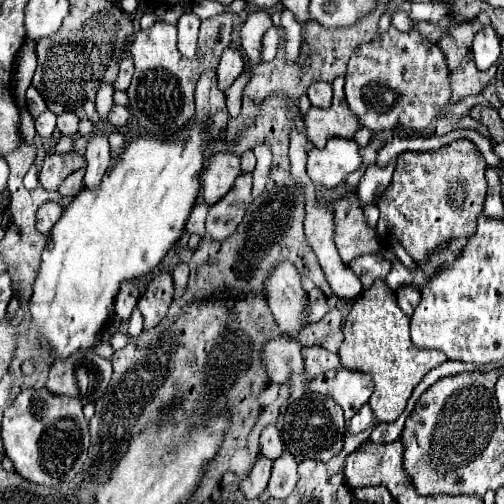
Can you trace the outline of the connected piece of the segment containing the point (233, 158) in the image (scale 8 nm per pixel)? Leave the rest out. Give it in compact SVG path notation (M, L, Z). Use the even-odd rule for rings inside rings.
M216 154L204 168L204 200L208 206L220 202L234 186L236 178L242 174L240 156L236 154Z

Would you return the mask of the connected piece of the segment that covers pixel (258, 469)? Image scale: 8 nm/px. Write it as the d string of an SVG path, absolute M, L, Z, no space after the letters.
M258 456L250 476L244 478L242 484L240 484L240 490L244 492L246 500L254 500L254 498L264 494L264 490L268 486L268 480L270 480L270 468L272 468L272 462L264 460L262 456Z

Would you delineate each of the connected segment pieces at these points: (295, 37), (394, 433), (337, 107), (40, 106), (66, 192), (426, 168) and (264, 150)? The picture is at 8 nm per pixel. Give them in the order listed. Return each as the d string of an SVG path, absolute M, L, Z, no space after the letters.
M282 10L282 28L286 30L286 58L296 58L302 44L302 24L294 18L292 12Z
M412 392L410 400L406 404L406 410L400 414L400 418L396 422L392 422L392 424L376 424L374 430L372 430L372 436L370 436L372 444L390 444L390 442L396 442L400 438L400 434L402 434L402 428L404 428L406 418L414 410L414 404L416 404L418 398L420 398L420 394L418 392Z
M336 78L332 82L332 88L332 108L310 108L310 112L302 118L302 128L316 148L324 148L330 138L354 140L354 134L362 128L360 120L356 120L356 114L348 108L344 100L344 78Z
M30 86L30 88L28 88L26 98L28 98L28 110L30 110L30 114L32 114L34 118L36 118L36 116L40 116L40 114L46 110L46 102L42 100L42 96L38 94L38 90L36 90L34 86Z
M78 170L78 172L70 174L70 176L60 184L60 188L58 188L60 196L62 196L62 198L74 198L74 196L84 188L82 178L84 178L84 170Z
M456 140L448 148L442 148L442 150L436 150L436 152L404 152L404 154L400 154L398 160L396 160L396 170L394 170L392 182L390 182L388 190L380 196L380 200L376 204L378 210L380 210L380 220L378 220L378 236L380 236L380 242L384 246L390 246L392 242L400 242L404 246L404 250L410 254L410 258L416 264L426 264L426 260L436 250L442 250L452 238L470 238L470 236L474 236L476 222L478 222L478 216L480 216L480 212L484 208L484 200L486 200L486 178L484 178L484 172L486 172L486 160L484 160L484 156L480 154L480 150L470 140Z
M258 146L258 148L254 150L254 154L256 154L256 158L258 158L258 164L256 164L254 174L252 174L252 178L254 178L252 198L258 198L258 196L264 192L264 188L266 188L266 176L268 176L270 166L272 166L272 156L270 156L268 146Z

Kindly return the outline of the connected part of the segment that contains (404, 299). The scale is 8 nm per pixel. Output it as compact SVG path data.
M400 288L400 292L396 292L396 298L398 298L400 310L408 318L412 318L416 306L420 304L420 290L416 290L416 288Z

